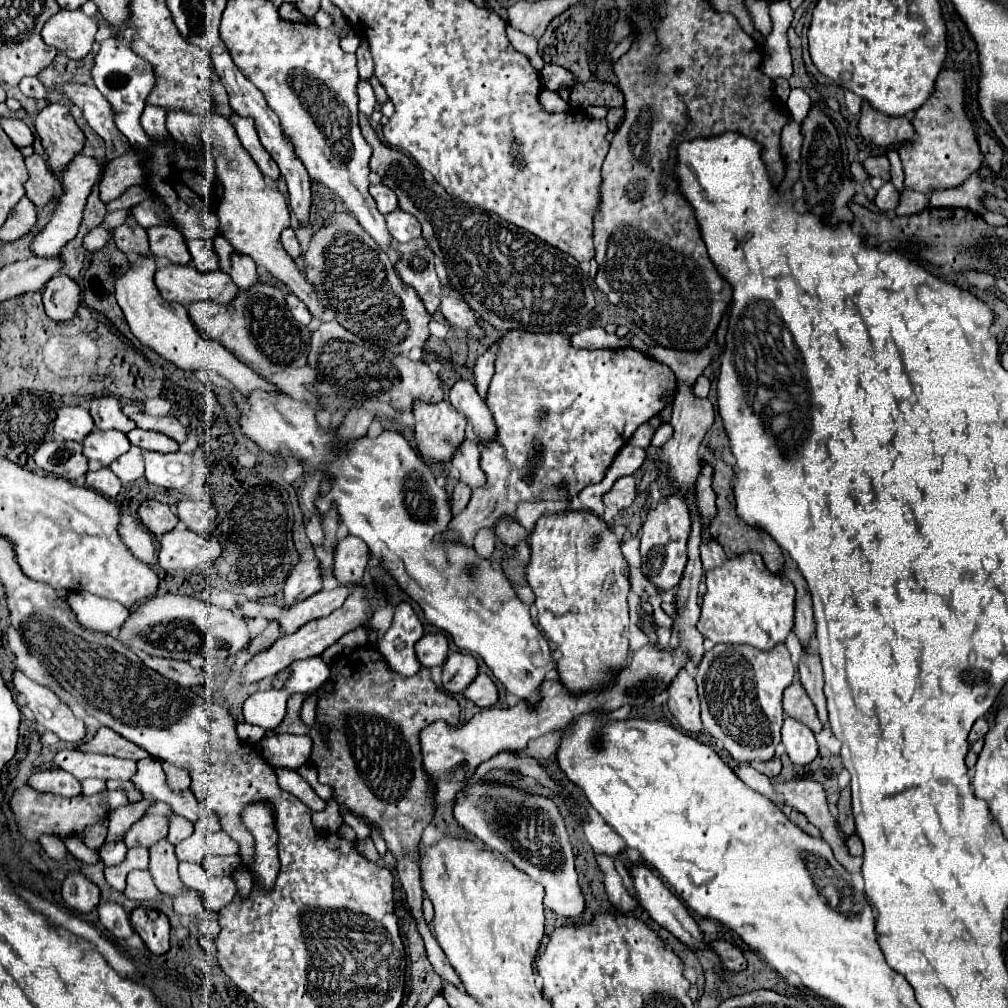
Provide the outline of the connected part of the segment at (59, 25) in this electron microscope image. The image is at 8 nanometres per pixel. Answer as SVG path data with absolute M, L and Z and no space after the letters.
M59 10L43 28L43 40L71 60L81 60L91 52L97 24L83 10Z

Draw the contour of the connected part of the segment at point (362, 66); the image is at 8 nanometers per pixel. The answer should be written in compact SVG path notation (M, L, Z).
M366 39L361 41L358 50L355 52L355 56L357 56L359 78L361 80L369 80L371 74L373 74L373 58Z

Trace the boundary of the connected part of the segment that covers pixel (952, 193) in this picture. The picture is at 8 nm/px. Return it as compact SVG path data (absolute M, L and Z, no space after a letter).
M981 176L969 178L957 188L951 190L941 190L931 194L931 206L933 208L967 208L973 214L983 214L985 208L981 204L981 198L985 192L981 190Z

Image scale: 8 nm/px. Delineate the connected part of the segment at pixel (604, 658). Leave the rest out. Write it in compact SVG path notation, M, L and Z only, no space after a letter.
M567 508L565 512L559 512L559 514L551 514L551 512L545 512L533 526L533 530L529 532L529 542L531 542L531 560L525 568L525 578L535 594L535 606L537 606L537 620L539 620L539 628L545 632L545 636L557 644L557 650L561 654L561 658L557 660L557 672L561 676L561 680L565 682L565 686L569 686L569 690L591 690L591 688L599 688L599 686L605 686L607 682L613 680L613 674L615 670L619 670L621 666L625 666L627 662L627 652L629 652L629 640L625 636L625 632L629 630L629 604L627 604L627 594L629 594L629 562L625 560L625 556L621 554L621 538L615 536L613 532L613 526L609 522L605 522L603 518L587 512L587 510L573 510L573 508Z

